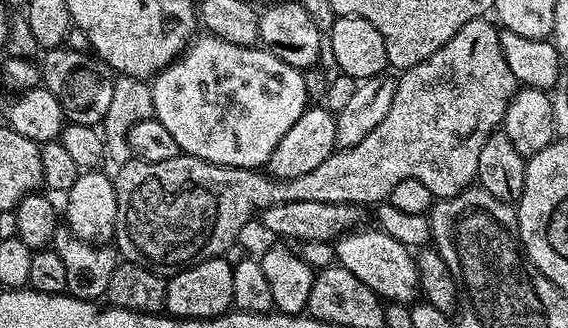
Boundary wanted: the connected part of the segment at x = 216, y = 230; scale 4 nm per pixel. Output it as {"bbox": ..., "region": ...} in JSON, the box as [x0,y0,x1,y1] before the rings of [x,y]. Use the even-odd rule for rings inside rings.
{"bbox":[114,18,517,274],"region":[[[481,18],[466,22],[446,46],[434,50],[430,58],[418,66],[399,73],[394,90],[392,109],[380,125],[375,126],[362,142],[332,153],[322,166],[298,178],[279,180],[264,170],[231,168],[211,164],[197,156],[181,154],[166,162],[146,162],[132,158],[119,165],[114,172],[118,218],[116,219],[115,247],[129,264],[146,266],[152,272],[171,274],[181,272],[203,260],[223,257],[236,244],[240,231],[261,210],[286,202],[334,202],[376,206],[387,201],[390,190],[406,178],[414,178],[430,190],[433,197],[457,196],[476,180],[478,154],[486,138],[504,123],[506,106],[517,90],[514,74],[506,66],[500,45],[501,29],[491,19]]]}

